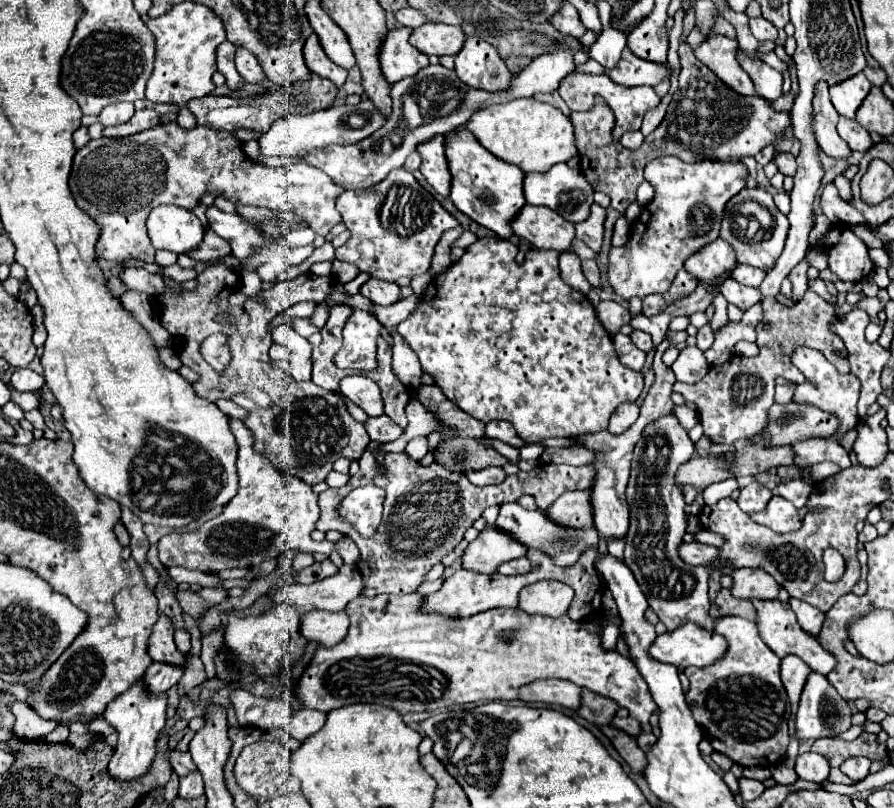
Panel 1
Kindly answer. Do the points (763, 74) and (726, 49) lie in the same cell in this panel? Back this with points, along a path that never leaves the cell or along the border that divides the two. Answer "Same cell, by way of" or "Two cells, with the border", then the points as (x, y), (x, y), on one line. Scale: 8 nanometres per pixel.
Two cells, with the border (739, 47), (736, 52), (738, 64), (752, 79), (756, 92), (759, 95)

